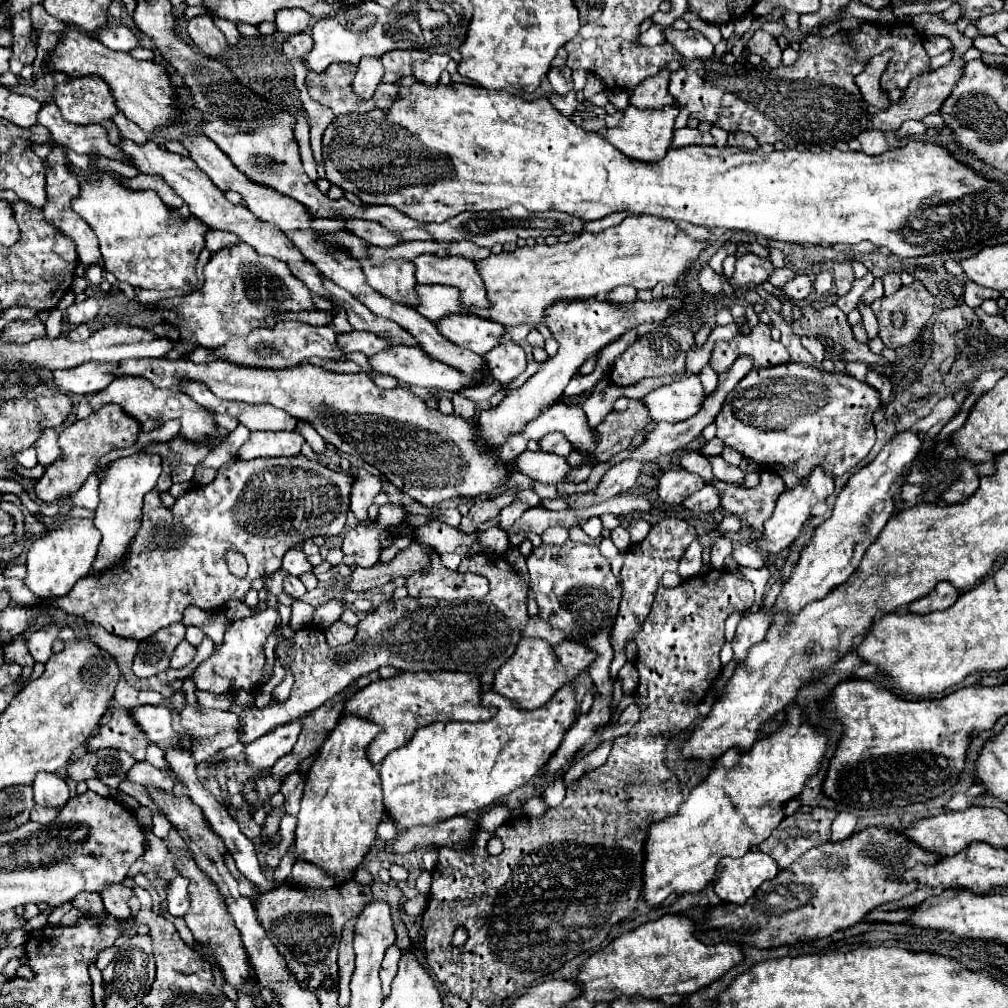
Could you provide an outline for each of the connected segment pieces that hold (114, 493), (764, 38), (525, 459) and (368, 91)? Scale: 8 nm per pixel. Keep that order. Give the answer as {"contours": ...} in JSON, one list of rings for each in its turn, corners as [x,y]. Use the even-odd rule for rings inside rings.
{"contours":[[[[139,451],[129,457],[115,459],[107,465],[105,477],[101,479],[101,485],[99,485],[101,503],[99,503],[97,515],[95,515],[95,527],[101,531],[103,539],[101,539],[97,557],[93,561],[93,569],[91,569],[93,573],[99,573],[99,571],[115,565],[117,561],[123,561],[131,539],[139,531],[143,497],[155,489],[159,475],[161,475],[161,457],[147,453],[147,451]]],[[[757,29],[757,31],[753,33],[753,37],[749,39],[747,53],[759,55],[759,57],[765,59],[773,69],[781,65],[781,49],[779,49],[777,41],[775,41],[773,35],[765,33],[763,29]]],[[[523,451],[515,461],[509,463],[509,475],[523,473],[533,481],[541,483],[563,483],[569,473],[569,463],[565,457],[541,453],[541,451]]],[[[363,57],[363,61],[357,65],[357,75],[353,81],[353,89],[363,99],[371,99],[377,85],[383,77],[383,65],[379,57]]]]}

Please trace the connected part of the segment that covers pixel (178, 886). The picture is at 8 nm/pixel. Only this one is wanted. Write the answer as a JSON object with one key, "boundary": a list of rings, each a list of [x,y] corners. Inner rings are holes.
{"boundary":[[[179,875],[171,881],[169,889],[165,889],[169,913],[175,917],[183,917],[190,908],[191,900],[187,889],[188,885],[189,880]]]}

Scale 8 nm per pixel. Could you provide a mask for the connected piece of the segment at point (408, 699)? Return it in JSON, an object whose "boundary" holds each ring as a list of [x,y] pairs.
{"boundary":[[[399,671],[395,677],[375,681],[355,693],[343,713],[357,713],[383,725],[383,733],[369,745],[369,759],[375,765],[379,765],[391,751],[403,747],[415,735],[415,729],[435,721],[487,721],[495,715],[493,709],[481,705],[481,681],[467,673],[453,671]]]}

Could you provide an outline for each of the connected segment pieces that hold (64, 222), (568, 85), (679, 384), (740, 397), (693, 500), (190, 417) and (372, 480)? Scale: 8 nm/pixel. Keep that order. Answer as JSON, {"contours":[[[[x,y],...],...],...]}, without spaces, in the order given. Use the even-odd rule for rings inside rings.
{"contours":[[[[53,145],[53,151],[51,155],[47,157],[47,205],[43,207],[43,213],[45,213],[45,219],[51,221],[57,229],[61,229],[67,237],[71,237],[75,243],[77,243],[77,255],[79,255],[79,261],[89,267],[93,263],[99,263],[99,241],[93,233],[93,229],[87,225],[87,221],[83,221],[73,209],[71,209],[71,201],[75,197],[79,197],[79,181],[69,173],[67,169],[69,161],[65,159],[65,147],[63,145]]],[[[565,65],[565,67],[557,67],[557,69],[551,69],[547,73],[547,79],[551,83],[551,89],[553,93],[557,95],[567,95],[571,89],[573,89],[573,79],[571,79],[571,69]]],[[[691,375],[687,379],[679,379],[649,391],[645,397],[641,397],[641,401],[647,407],[651,419],[657,423],[685,421],[701,409],[703,385],[699,375]]],[[[783,363],[767,369],[751,369],[727,395],[723,409],[715,417],[715,425],[717,437],[723,439],[725,445],[737,449],[757,465],[771,467],[771,471],[783,479],[785,487],[793,489],[803,483],[815,467],[821,467],[831,477],[839,477],[865,459],[875,445],[875,425],[871,417],[879,407],[879,393],[855,377],[827,373],[807,363]]],[[[705,485],[703,489],[691,493],[683,503],[681,503],[685,509],[689,511],[701,511],[701,513],[713,513],[717,511],[717,505],[719,505],[719,495],[717,495],[717,489],[713,485]]],[[[115,377],[115,381],[111,381],[111,385],[107,385],[107,389],[103,389],[103,393],[95,393],[89,401],[89,405],[93,409],[99,409],[101,405],[107,405],[107,403],[121,405],[121,409],[127,415],[135,417],[141,423],[143,431],[157,429],[161,425],[161,417],[175,417],[175,419],[181,421],[181,431],[179,433],[185,439],[199,441],[199,443],[213,441],[213,445],[223,441],[223,435],[217,431],[217,427],[213,423],[213,417],[205,407],[197,405],[195,401],[191,401],[191,397],[187,397],[185,393],[181,393],[177,389],[157,389],[143,377]]],[[[359,469],[357,477],[359,481],[355,483],[353,495],[351,495],[351,511],[361,523],[365,523],[369,519],[367,509],[373,505],[375,495],[381,491],[381,481],[371,473],[367,473],[365,469]]]]}

